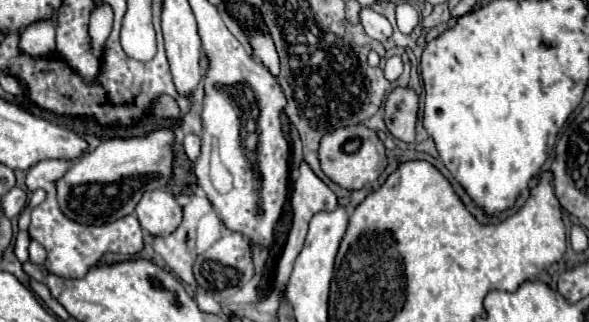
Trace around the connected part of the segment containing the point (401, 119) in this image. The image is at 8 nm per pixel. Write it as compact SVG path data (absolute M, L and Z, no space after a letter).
M396 87L386 99L384 121L388 131L396 139L412 143L416 119L418 119L418 95L408 87Z

